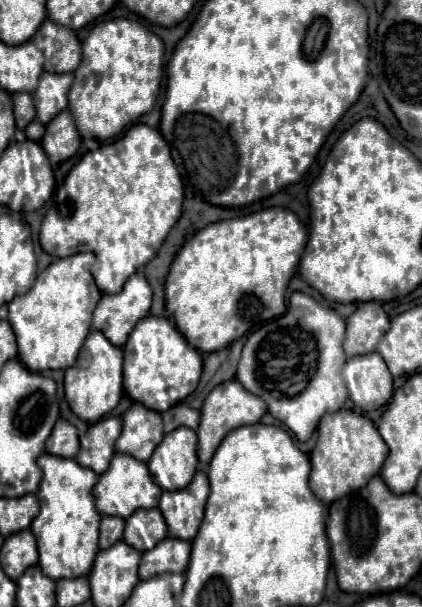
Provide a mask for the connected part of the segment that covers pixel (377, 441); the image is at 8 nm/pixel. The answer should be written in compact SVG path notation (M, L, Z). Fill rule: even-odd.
M338 410L336 414L324 414L318 426L318 442L310 454L312 472L310 488L324 504L344 498L348 492L362 488L372 476L376 476L388 456L388 446L378 434L372 420L352 410Z

